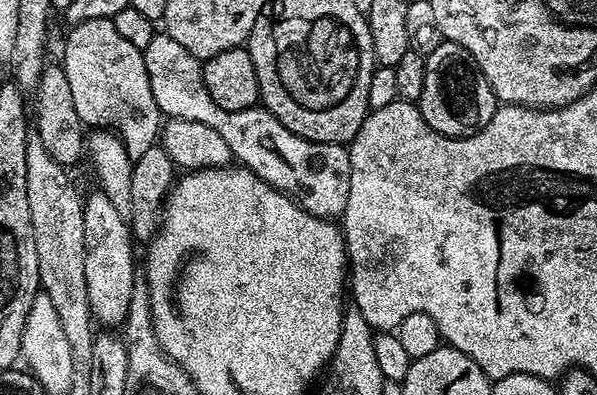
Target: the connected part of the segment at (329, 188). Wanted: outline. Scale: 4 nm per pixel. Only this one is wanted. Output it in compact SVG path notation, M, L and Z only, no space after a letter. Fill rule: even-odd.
M155 33L152 41L148 41L148 45L143 50L143 59L144 65L147 66L152 97L156 99L156 105L159 106L163 116L170 119L200 121L204 125L216 129L216 133L220 133L220 137L224 137L224 145L228 145L231 156L241 166L256 173L256 177L268 181L268 185L272 185L278 191L283 191L294 202L300 204L305 211L316 217L331 221L341 217L348 205L348 185L350 184L350 152L343 144L314 143L311 139L300 137L296 133L292 133L292 129L280 125L278 118L261 105L239 111L220 109L220 105L216 105L216 101L212 101L212 97L208 97L200 60L192 53L188 53L188 49L184 49L184 45L180 45L180 41L172 41L170 35Z

